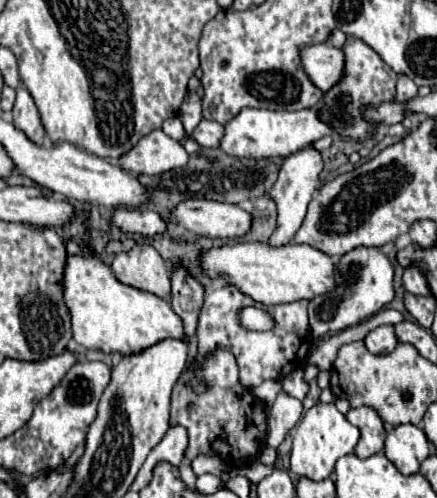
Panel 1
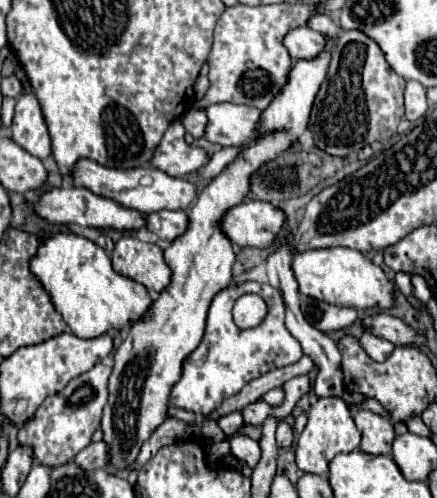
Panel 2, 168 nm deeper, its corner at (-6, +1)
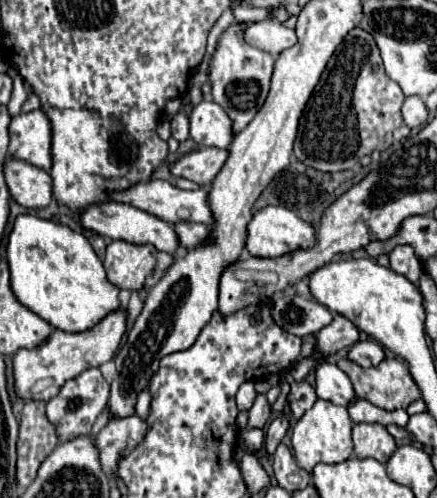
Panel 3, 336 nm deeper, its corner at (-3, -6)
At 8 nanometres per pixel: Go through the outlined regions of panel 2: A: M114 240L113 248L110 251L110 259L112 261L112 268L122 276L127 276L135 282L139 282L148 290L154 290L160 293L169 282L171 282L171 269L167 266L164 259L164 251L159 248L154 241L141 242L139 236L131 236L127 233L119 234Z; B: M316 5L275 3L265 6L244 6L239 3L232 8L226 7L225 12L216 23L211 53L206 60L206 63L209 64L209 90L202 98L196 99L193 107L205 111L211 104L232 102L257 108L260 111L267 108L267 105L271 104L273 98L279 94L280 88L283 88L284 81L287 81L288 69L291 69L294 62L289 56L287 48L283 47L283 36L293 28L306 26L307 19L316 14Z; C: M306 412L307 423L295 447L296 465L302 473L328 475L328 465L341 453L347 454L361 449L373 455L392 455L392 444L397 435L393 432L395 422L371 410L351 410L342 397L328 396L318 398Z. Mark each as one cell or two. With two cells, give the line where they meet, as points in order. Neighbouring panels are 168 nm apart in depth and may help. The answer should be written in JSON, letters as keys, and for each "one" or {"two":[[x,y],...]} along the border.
{"A":"one","B":"one","C":{"two":[[353,410],[354,424],[360,432],[360,448]]}}

